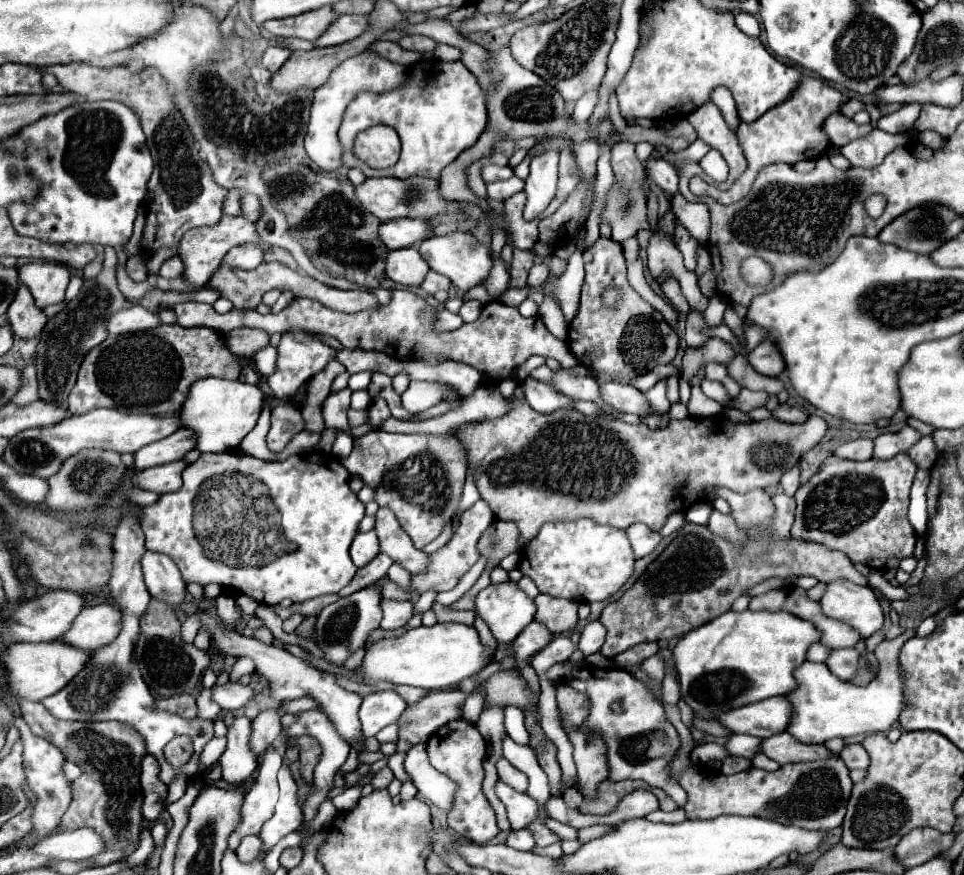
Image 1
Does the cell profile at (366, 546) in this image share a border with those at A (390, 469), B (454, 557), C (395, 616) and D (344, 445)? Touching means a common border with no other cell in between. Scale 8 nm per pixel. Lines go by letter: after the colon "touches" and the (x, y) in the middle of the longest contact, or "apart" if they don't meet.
A: apart
B: apart
C: apart
D: apart

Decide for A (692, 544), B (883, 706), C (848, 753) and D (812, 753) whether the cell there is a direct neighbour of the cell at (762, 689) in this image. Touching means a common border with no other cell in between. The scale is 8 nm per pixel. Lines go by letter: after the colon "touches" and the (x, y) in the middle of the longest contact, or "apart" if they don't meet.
A: touches (705, 623)
B: touches (796, 677)
C: apart
D: apart

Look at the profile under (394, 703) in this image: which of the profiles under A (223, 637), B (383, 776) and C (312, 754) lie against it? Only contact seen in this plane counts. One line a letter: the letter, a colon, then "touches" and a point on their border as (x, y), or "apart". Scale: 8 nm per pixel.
A: touches (359, 719)
B: apart
C: apart

